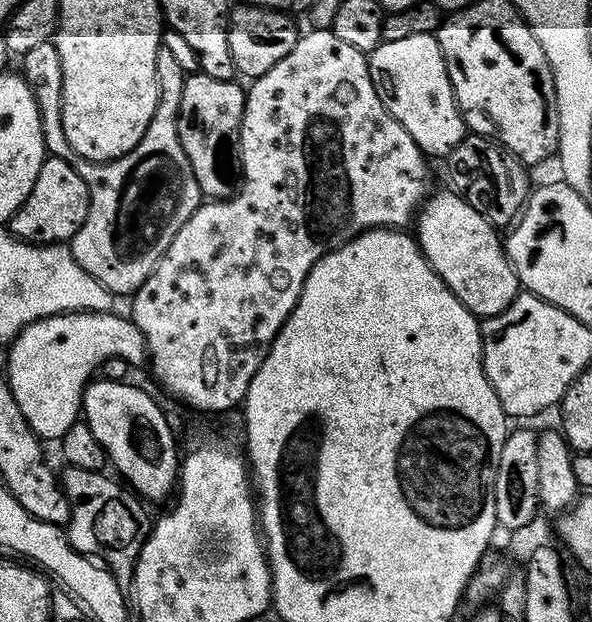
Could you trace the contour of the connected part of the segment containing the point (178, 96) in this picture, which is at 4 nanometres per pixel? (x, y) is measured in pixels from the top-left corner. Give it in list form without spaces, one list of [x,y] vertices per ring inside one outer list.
[[[49,42],[26,50],[26,54],[22,57],[22,64],[24,64],[24,69],[22,69],[24,81],[32,87],[32,93],[38,102],[38,114],[42,118],[42,138],[47,155],[57,156],[70,162],[70,166],[74,166],[74,170],[82,174],[90,194],[90,210],[86,214],[86,222],[72,235],[70,241],[74,258],[78,266],[86,270],[86,274],[90,274],[98,283],[106,286],[109,292],[134,293],[139,290],[142,282],[146,280],[162,254],[169,248],[174,235],[178,234],[183,223],[202,202],[200,187],[197,179],[194,178],[193,170],[190,169],[190,160],[182,149],[181,139],[178,138],[178,110],[182,106],[182,86],[186,74],[182,66],[178,66],[174,54],[170,54],[170,50],[161,46],[156,59],[160,101],[146,134],[142,136],[138,146],[134,146],[134,150],[130,150],[122,158],[107,162],[93,162],[82,158],[82,154],[78,154],[74,146],[70,146],[62,130],[62,62],[56,53],[55,43]]]

